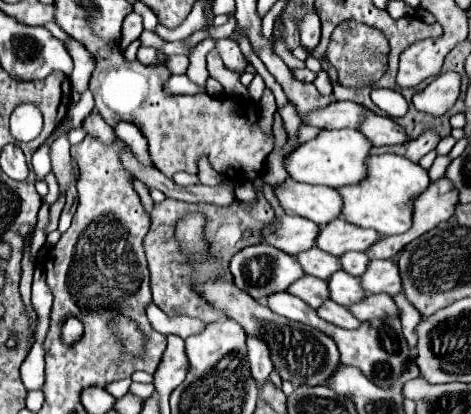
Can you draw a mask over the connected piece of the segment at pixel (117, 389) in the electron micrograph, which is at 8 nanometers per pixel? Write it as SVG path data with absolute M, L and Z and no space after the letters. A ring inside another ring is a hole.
M125 378L125 380L117 380L117 382L109 382L109 384L105 386L105 390L107 390L111 396L121 398L121 396L127 394L129 384L131 384L131 378Z

